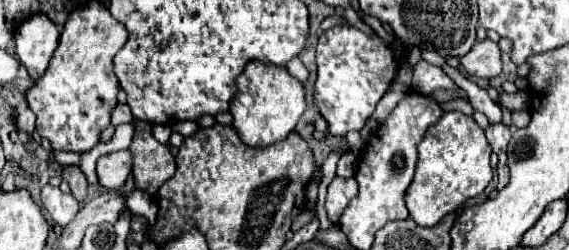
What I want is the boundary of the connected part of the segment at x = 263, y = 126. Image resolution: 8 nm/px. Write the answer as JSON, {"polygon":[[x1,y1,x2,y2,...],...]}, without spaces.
{"polygon":[[250,61,238,77,236,85,238,93,230,101,230,113,234,117,232,125,248,147,268,147,284,139,290,131,294,131,300,115,306,111,304,85,292,77,286,67]]}

